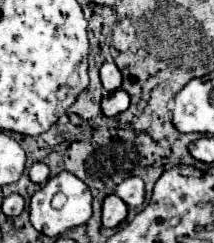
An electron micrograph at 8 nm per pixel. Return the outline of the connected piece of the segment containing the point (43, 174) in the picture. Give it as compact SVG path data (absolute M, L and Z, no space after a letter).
M34 162L30 168L30 180L36 184L44 184L48 180L48 174L50 174L50 170L44 162Z

